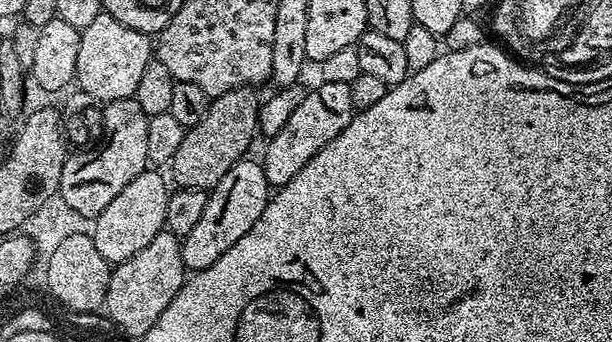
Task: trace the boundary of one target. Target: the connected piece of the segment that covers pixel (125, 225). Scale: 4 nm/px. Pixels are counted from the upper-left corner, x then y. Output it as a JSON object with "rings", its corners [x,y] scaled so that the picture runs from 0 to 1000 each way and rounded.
{"rings":[[[261,497],[230,500],[221,529],[208,538],[181,585],[181,599],[175,599],[168,623],[155,632],[149,673],[155,728],[162,728],[162,740],[180,775],[208,763],[208,751],[221,751],[221,740],[227,740],[227,728],[234,728],[270,664],[279,547],[270,538],[268,518],[257,500]]]}

